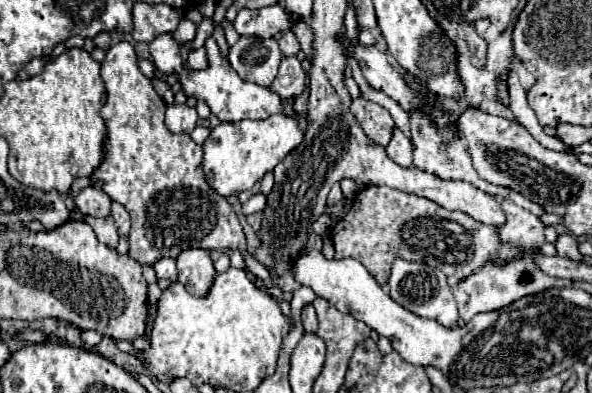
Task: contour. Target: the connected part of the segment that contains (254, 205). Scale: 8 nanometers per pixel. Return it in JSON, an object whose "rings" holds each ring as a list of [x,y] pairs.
{"rings":[[[257,193],[257,195],[253,195],[251,199],[247,199],[247,201],[241,205],[241,209],[243,209],[243,213],[245,213],[245,215],[251,215],[251,213],[261,211],[261,209],[263,209],[263,205],[265,205],[265,195]]]}

